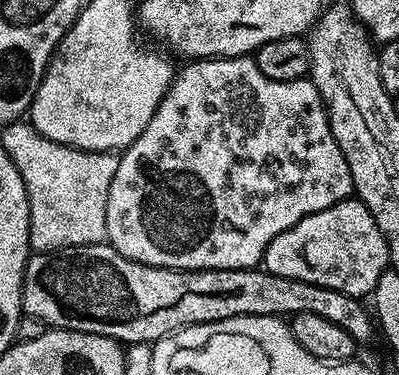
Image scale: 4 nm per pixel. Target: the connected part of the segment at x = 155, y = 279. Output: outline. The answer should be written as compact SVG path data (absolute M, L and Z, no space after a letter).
M102 242L99 244L84 244L83 246L75 246L74 248L63 248L56 252L39 252L33 255L30 255L28 262L25 263L25 273L23 274L23 286L21 287L21 307L23 309L24 315L26 317L34 316L37 320L42 320L42 325L48 326L49 328L66 328L67 330L71 330L72 332L90 332L91 334L99 334L100 336L109 336L112 340L116 340L120 342L122 345L128 346L130 344L143 344L146 342L156 342L161 339L163 336L169 336L173 332L178 332L180 328L190 328L193 324L206 324L207 322L211 322L212 320L226 320L227 318L235 318L236 316L275 316L278 318L292 318L298 316L301 312L303 314L319 314L319 318L327 318L327 322L335 322L335 326L343 326L343 330L347 330L347 334L351 334L351 338L358 345L365 344L369 339L372 338L373 332L375 336L375 320L371 315L370 309L368 307L365 308L360 299L355 296L348 296L347 294L343 294L339 290L327 290L327 286L315 286L311 282L303 282L302 280L296 280L295 278L283 278L282 276L273 276L270 272L266 272L264 270L254 270L252 268L210 268L208 270L182 270L180 268L156 268L155 266L151 266L150 264L140 264L139 262L135 262L131 258L127 258L123 254L119 254L114 250L113 245L108 242Z

